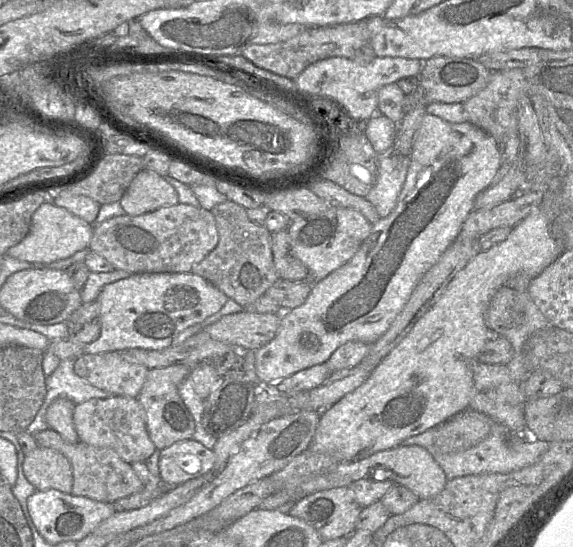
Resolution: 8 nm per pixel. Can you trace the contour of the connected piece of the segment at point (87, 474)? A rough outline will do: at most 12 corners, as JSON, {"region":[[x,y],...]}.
{"region":[[32,435],[70,461],[72,494],[113,503],[144,488],[112,449]]}

